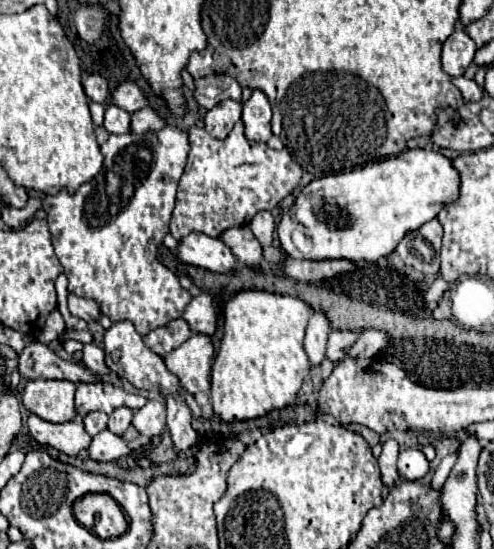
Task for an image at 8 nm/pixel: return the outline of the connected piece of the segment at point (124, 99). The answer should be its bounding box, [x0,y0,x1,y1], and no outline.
[110,82,148,112]

